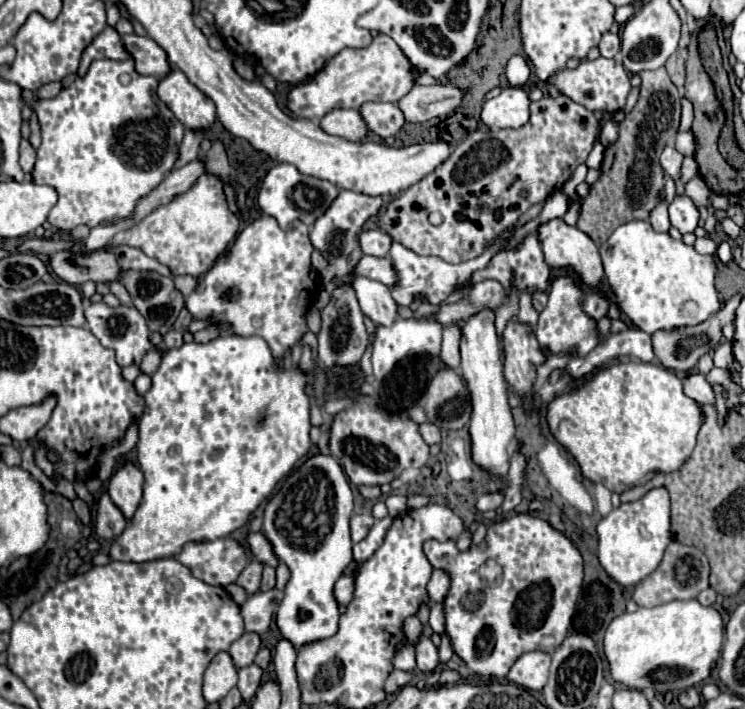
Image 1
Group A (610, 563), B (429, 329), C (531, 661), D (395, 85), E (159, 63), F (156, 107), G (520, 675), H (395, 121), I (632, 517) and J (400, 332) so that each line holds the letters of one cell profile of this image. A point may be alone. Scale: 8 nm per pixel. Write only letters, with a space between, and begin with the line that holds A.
A I
B J
C G
D
E
F
H

